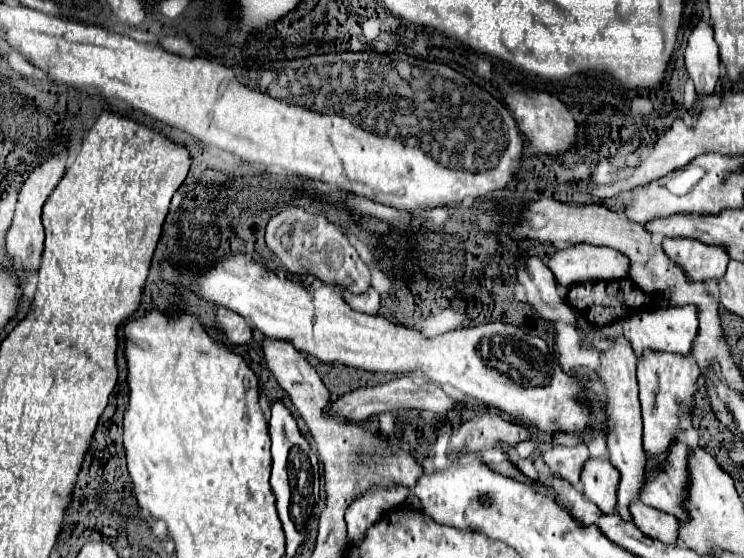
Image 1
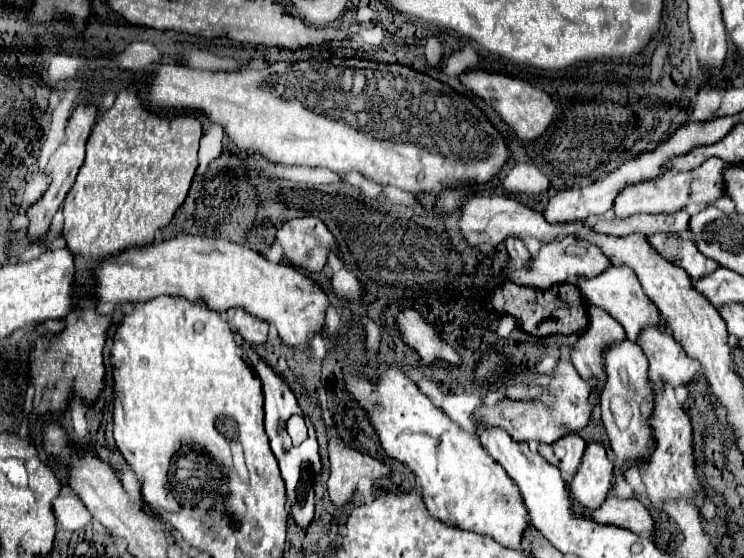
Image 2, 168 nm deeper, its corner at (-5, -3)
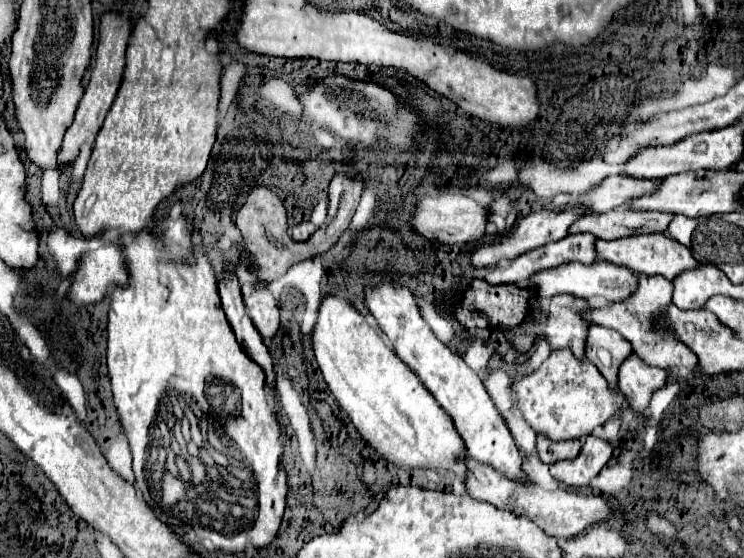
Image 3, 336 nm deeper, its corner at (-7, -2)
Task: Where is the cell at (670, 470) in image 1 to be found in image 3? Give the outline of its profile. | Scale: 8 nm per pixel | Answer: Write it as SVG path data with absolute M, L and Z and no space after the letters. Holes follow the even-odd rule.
M591 325L585 339L585 357L595 363L601 375L615 385L617 383L617 371L619 365L633 353L631 343L623 339L617 331L611 331L607 327Z

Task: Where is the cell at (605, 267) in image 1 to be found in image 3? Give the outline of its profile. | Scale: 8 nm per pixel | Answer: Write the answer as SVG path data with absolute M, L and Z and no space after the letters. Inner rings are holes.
M589 233L567 235L561 241L555 241L555 243L545 245L545 247L537 247L533 251L527 251L527 253L519 255L517 259L513 259L513 263L507 265L507 267L489 269L487 275L485 275L485 281L491 283L491 285L523 285L533 273L543 271L543 269L551 269L551 267L557 267L557 265L563 265L563 263L571 263L571 261L579 261L579 263L585 263L585 265L591 265L591 263L597 261L595 237L593 235L589 235Z

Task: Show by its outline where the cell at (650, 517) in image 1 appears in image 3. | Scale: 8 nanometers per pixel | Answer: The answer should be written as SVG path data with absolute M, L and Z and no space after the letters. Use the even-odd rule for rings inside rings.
M531 431L531 439L527 439L527 443L519 443L519 449L523 451L523 471L527 471L529 481L531 481L531 475L543 475L541 483L515 483L513 479L499 475L499 471L495 471L493 467L487 467L483 463L475 463L475 459L471 459L471 457L463 457L463 461L467 463L467 477L465 477L467 495L475 501L491 503L503 511L511 511L515 515L529 517L539 527L543 527L543 531L547 535L553 535L555 539L575 537L579 531L611 518L613 511L608 503L605 503L601 497L595 497L590 488L579 487L569 491L569 489L563 489L563 485L559 485L551 477L549 465L541 463L537 453L531 451L531 449L535 449L535 445L531 445L531 441L535 441L533 437L535 437L535 433Z

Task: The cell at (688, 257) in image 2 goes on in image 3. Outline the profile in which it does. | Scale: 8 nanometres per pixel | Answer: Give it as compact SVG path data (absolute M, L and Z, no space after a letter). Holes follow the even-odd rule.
M651 233L651 235L631 235L631 237L623 237L623 239L613 239L613 241L603 241L597 239L595 241L595 251L599 255L601 261L609 261L621 267L627 267L629 271L637 273L645 273L645 275L663 275L669 281L673 281L681 271L685 269L693 269L699 263L691 257L691 253L687 251L687 247L679 245L675 239L663 235L663 233Z

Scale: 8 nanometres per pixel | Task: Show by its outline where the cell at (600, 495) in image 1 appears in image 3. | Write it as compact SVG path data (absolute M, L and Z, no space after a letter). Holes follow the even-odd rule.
M589 435L575 459L551 463L549 471L557 481L565 485L585 487L593 477L597 477L597 473L605 467L611 455L613 455L613 449L609 443L605 443L595 435Z

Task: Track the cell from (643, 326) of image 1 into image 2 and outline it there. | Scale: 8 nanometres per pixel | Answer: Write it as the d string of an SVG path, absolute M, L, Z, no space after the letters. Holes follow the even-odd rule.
M611 266L611 268L607 268L603 274L599 274L595 278L579 278L577 286L579 286L581 294L585 296L585 300L591 302L591 304L597 304L603 310L607 310L625 328L627 338L633 340L633 342L637 342L637 336L641 336L641 332L645 328L651 328L653 324L665 326L665 322L661 320L661 312L645 296L645 292L641 290L641 284L639 284L637 276L629 268Z

